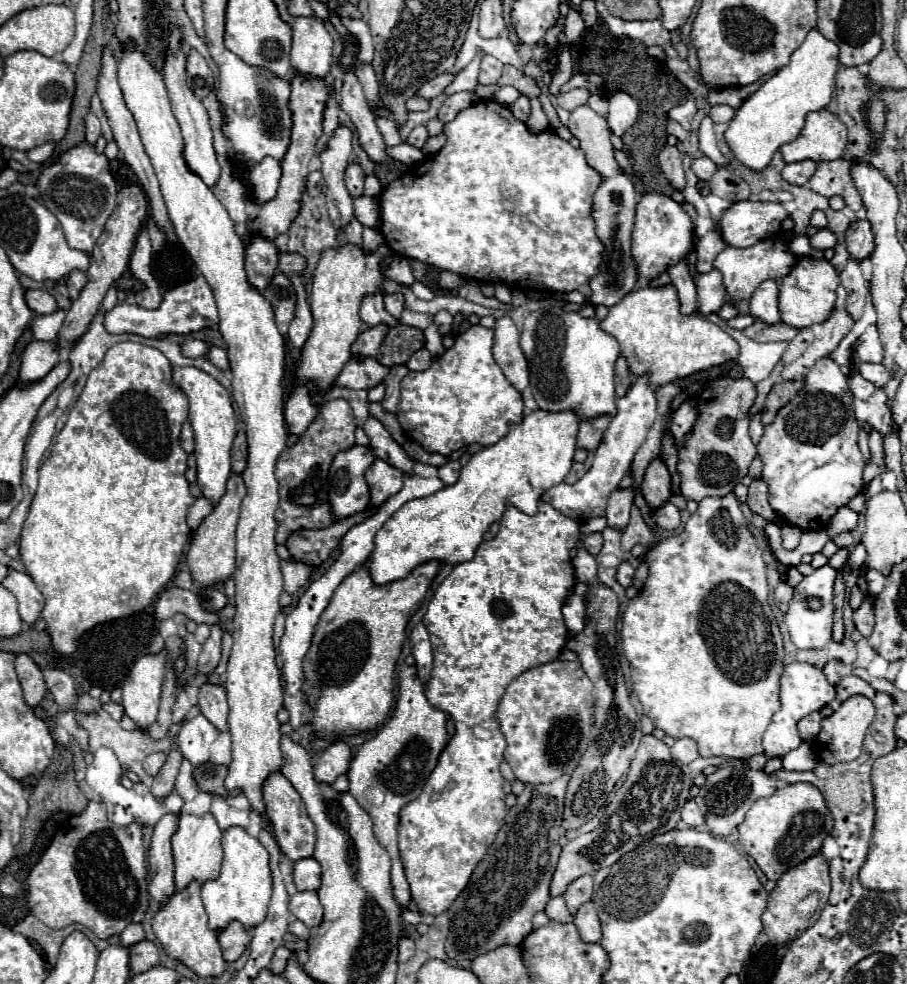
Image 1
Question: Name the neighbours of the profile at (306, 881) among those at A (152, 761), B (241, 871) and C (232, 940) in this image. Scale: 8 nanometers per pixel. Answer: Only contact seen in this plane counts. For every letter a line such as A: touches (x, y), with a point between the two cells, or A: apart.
A: apart
B: apart
C: apart

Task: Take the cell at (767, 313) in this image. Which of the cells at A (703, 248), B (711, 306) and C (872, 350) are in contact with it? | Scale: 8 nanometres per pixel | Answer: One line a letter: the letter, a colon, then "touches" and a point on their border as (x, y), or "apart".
A: apart
B: apart
C: apart

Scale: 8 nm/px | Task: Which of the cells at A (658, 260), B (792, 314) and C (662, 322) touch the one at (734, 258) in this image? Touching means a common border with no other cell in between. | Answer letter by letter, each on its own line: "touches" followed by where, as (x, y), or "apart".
A: apart
B: touches (790, 269)
C: apart

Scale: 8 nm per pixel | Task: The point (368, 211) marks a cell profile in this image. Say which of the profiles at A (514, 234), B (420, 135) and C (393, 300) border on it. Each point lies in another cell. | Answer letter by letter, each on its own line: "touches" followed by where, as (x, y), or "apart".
A: touches (379, 213)
B: apart
C: apart

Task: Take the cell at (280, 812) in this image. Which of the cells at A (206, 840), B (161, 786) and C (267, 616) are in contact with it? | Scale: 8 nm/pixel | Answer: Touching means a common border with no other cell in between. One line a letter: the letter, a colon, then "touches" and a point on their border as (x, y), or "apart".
A: apart
B: apart
C: touches (263, 800)

